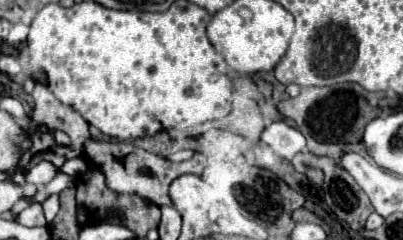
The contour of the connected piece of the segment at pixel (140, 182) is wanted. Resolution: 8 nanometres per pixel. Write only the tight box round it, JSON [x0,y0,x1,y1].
[84,140,198,206]

